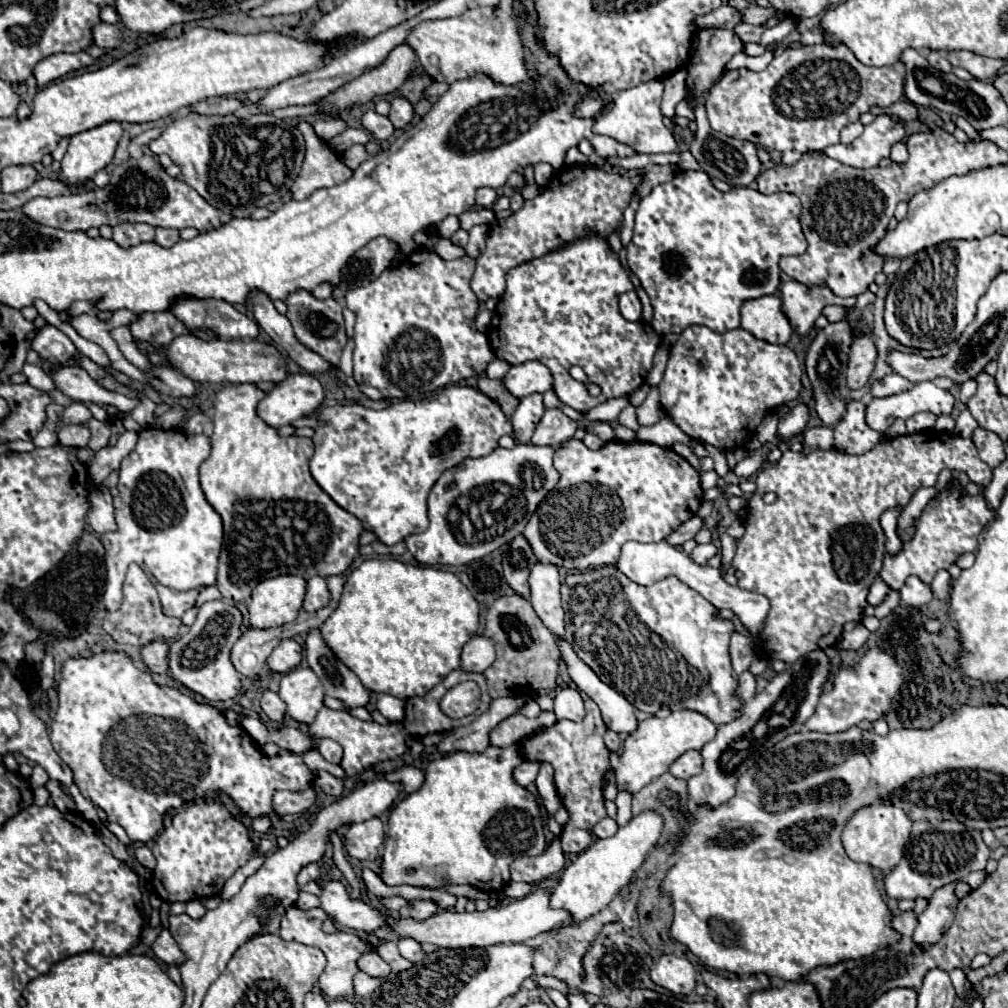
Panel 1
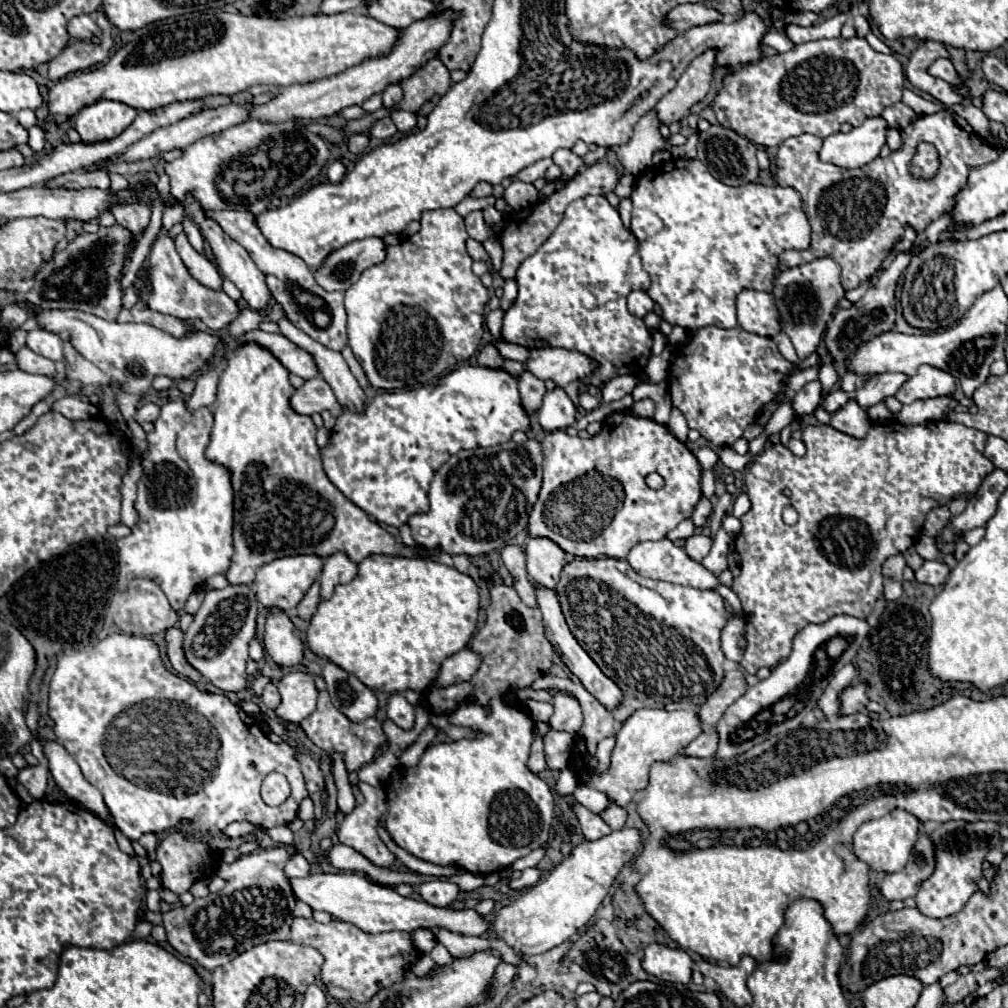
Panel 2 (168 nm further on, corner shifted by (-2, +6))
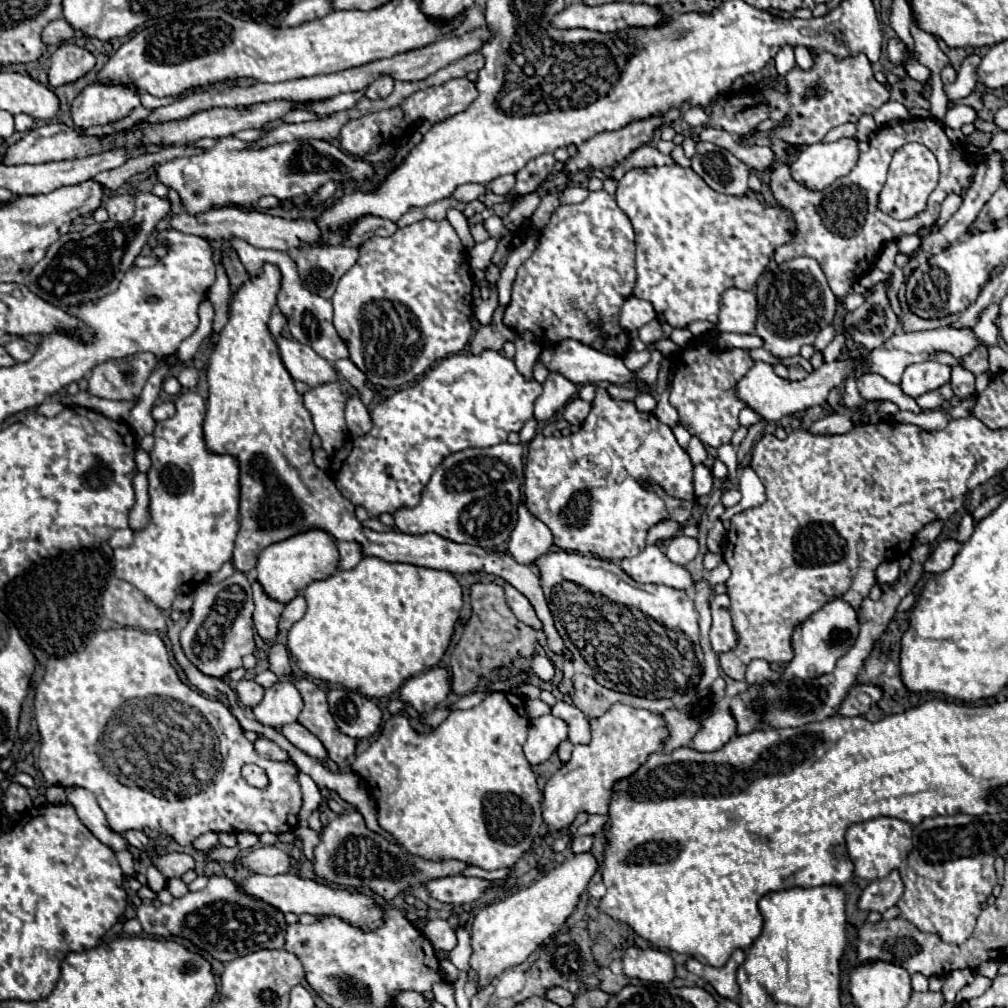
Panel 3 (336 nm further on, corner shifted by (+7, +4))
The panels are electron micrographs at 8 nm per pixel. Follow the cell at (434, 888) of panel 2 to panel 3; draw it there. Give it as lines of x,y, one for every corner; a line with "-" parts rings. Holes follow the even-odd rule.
452,875
444,879
432,879
426,883
426,891
430,897
442,901
442,903
452,903
452,905
464,905
472,903
482,893
490,887
490,881
476,879
476,877
462,877
462,875

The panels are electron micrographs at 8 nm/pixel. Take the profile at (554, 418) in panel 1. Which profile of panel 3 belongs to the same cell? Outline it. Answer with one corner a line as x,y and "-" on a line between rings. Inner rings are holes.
550,373
546,383
544,383
542,395
534,403
534,417
536,417
536,421
552,419
562,407
566,407
566,403
576,393
578,393
578,385
570,383
568,379
564,379
558,373

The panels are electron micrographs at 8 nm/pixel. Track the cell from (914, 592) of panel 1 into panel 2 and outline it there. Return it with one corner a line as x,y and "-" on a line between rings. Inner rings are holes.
925,561
919,571
915,571
915,579
919,583
941,585
949,575
949,567
943,561

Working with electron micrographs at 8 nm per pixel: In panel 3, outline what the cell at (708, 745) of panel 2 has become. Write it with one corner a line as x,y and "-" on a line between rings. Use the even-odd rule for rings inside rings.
718,711
702,723
702,727
694,735
690,747
694,751
702,751
702,753
718,751
724,743
728,743
732,739
734,729
736,729
734,717
728,711

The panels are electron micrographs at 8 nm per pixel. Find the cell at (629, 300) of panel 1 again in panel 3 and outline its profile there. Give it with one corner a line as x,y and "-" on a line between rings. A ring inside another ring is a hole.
628,297
622,305
622,311
620,311
620,325
626,329
626,331
634,331
634,329
640,329
642,325
646,325
648,321
652,321
656,317
654,313
654,307
652,303
644,301
644,299
638,299
638,297

